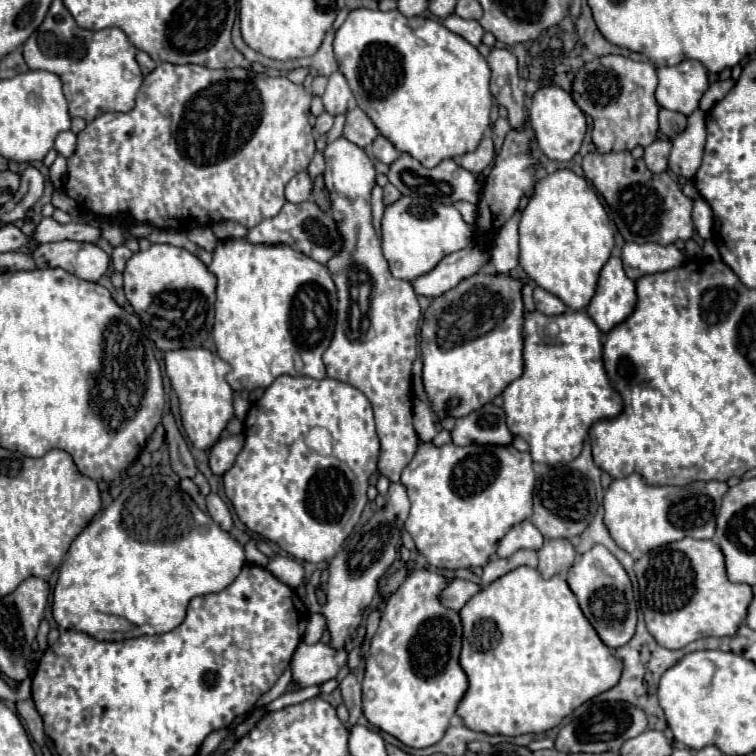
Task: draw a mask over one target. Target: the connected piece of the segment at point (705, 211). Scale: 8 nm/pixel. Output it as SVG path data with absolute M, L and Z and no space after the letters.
M698 197L694 201L692 219L694 219L694 227L696 227L698 235L702 239L710 239L710 235L712 235L712 209L702 197Z

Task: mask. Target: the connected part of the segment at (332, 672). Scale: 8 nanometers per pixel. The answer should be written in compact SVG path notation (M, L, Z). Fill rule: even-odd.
M300 643L290 663L294 671L294 681L300 687L310 687L314 683L334 679L344 667L344 659L348 659L346 649L336 651L334 647L328 647L324 643L316 645Z

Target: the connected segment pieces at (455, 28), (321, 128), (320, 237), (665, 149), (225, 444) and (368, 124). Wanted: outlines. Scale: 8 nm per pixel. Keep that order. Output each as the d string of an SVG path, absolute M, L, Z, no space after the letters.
M448 15L444 21L444 27L448 27L452 33L464 37L468 43L472 43L474 47L478 47L482 43L482 35L484 35L484 29L480 27L478 21L466 21L466 19L460 19L458 15Z
M322 113L322 115L316 119L314 129L316 129L318 135L324 135L324 133L328 133L328 131L332 129L332 125L334 125L334 117L328 115L328 113Z
M304 201L304 203L284 203L284 207L280 209L280 213L272 219L266 219L262 223L258 223L256 227L250 229L250 233L246 235L248 241L252 243L286 243L290 247L294 247L296 251L312 257L318 263L326 263L332 255L336 255L342 247L342 239L336 231L336 223L334 219L322 211L314 201Z
M656 139L644 149L644 163L652 173L662 173L668 169L668 155L672 143L668 139Z
M244 435L222 437L218 443L214 443L210 449L210 455L208 455L208 465L210 465L212 473L224 475L224 471L228 471L232 467L242 445L244 445Z
M352 107L346 113L344 137L364 149L364 147L372 145L372 141L378 137L378 129L360 107Z

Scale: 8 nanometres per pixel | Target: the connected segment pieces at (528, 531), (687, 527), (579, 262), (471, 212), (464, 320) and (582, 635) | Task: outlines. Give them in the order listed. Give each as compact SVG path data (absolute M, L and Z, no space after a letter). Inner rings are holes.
M522 521L516 527L512 527L504 539L498 543L498 557L510 557L512 553L520 551L520 549L534 549L538 551L544 543L542 533L530 523L530 521Z
M638 473L614 479L610 487L604 493L604 525L608 527L608 533L616 541L616 545L630 555L638 557L648 553L650 549L656 549L660 545L668 545L672 541L680 541L684 537L694 537L694 539L712 539L714 529L716 529L716 515L720 509L720 499L728 491L726 483L720 481L694 481L692 487L654 487L648 485L646 479Z
M558 169L534 185L532 199L522 211L520 219L520 267L534 281L534 285L560 297L570 309L584 309L596 289L598 273L608 261L614 247L614 227L600 203L594 187L570 169Z
M460 201L460 203L454 203L454 207L460 211L462 219L468 223L468 227L474 227L474 223L476 223L476 205Z
M480 271L444 295L432 299L420 329L420 353L424 363L424 391L438 423L442 423L446 417L460 419L470 415L498 397L512 381L522 375L522 311L522 283L498 273Z
M518 567L470 597L460 609L460 619L464 631L460 667L468 677L468 691L458 703L456 713L472 731L490 735L548 731L576 707L608 691L620 679L622 663L612 655L612 649L600 641L594 627L582 615L568 583L560 575L542 579L536 569Z

